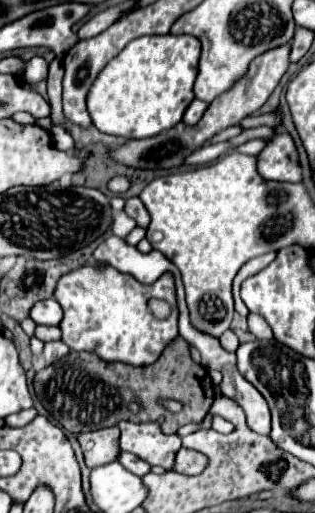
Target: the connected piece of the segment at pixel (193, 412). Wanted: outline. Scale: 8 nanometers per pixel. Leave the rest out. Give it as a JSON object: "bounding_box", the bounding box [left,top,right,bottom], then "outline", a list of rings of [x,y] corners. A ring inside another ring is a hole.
{"bounding_box":[33,337,213,433],"outline":[[[177,337],[163,355],[147,367],[133,367],[127,363],[109,363],[99,359],[95,353],[77,353],[71,351],[61,361],[45,367],[35,375],[33,381],[37,399],[41,405],[55,417],[61,427],[71,433],[95,431],[103,427],[113,427],[121,419],[133,423],[145,423],[163,419],[163,433],[177,433],[177,429],[185,423],[199,423],[203,419],[203,411],[213,403],[213,383],[205,367],[197,365],[191,359],[189,343],[183,337]],[[157,399],[177,399],[183,403],[181,413],[163,413],[163,407],[157,405]],[[131,403],[139,403],[141,411],[133,413],[129,409]]]}

